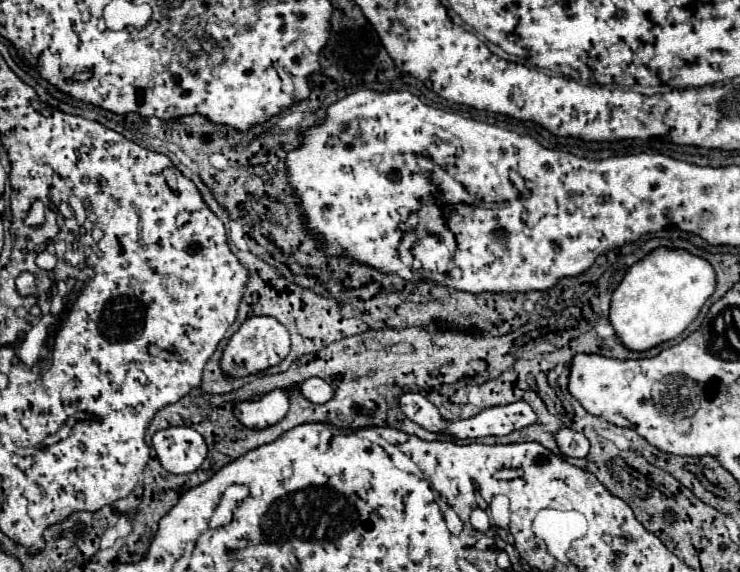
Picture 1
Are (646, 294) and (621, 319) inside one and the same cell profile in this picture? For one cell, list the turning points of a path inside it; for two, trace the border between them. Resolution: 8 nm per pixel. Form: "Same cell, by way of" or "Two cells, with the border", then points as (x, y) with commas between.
Same cell, by way of (634, 307)

